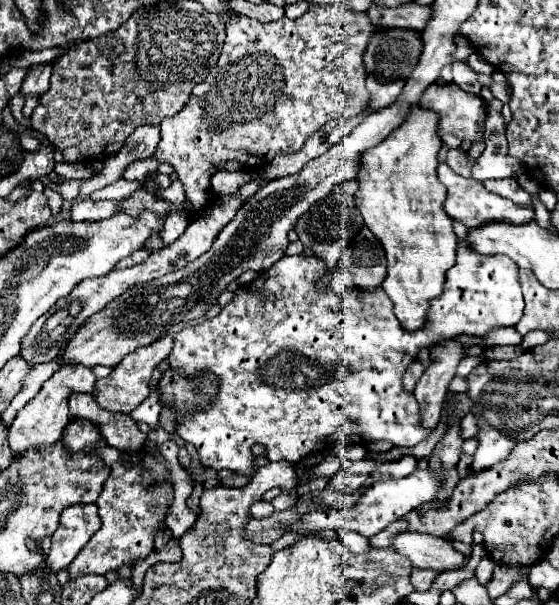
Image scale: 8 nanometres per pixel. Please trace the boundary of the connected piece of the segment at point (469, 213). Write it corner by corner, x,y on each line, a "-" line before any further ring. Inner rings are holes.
440,164
438,166
438,180
446,186
448,190
448,198
444,202
444,210
448,212
450,218
454,220
462,220
468,228
476,228
480,224
486,222
510,222
510,224
526,224
534,220
534,210
532,208
524,208
524,206
516,206
514,202
488,192
480,180
474,178
460,178
448,164

